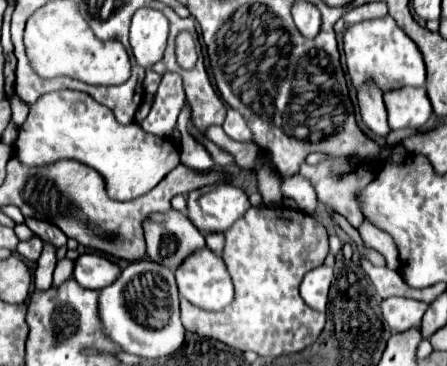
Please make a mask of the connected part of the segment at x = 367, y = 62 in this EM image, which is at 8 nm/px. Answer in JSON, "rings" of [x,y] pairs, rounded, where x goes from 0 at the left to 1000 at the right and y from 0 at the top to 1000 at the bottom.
{"rings":[[[872,44],[779,71],[770,87],[770,148],[779,202],[796,246],[814,230],[841,230],[855,251],[953,230],[953,180],[935,126],[895,82],[895,71],[886,71],[886,55]]]}

